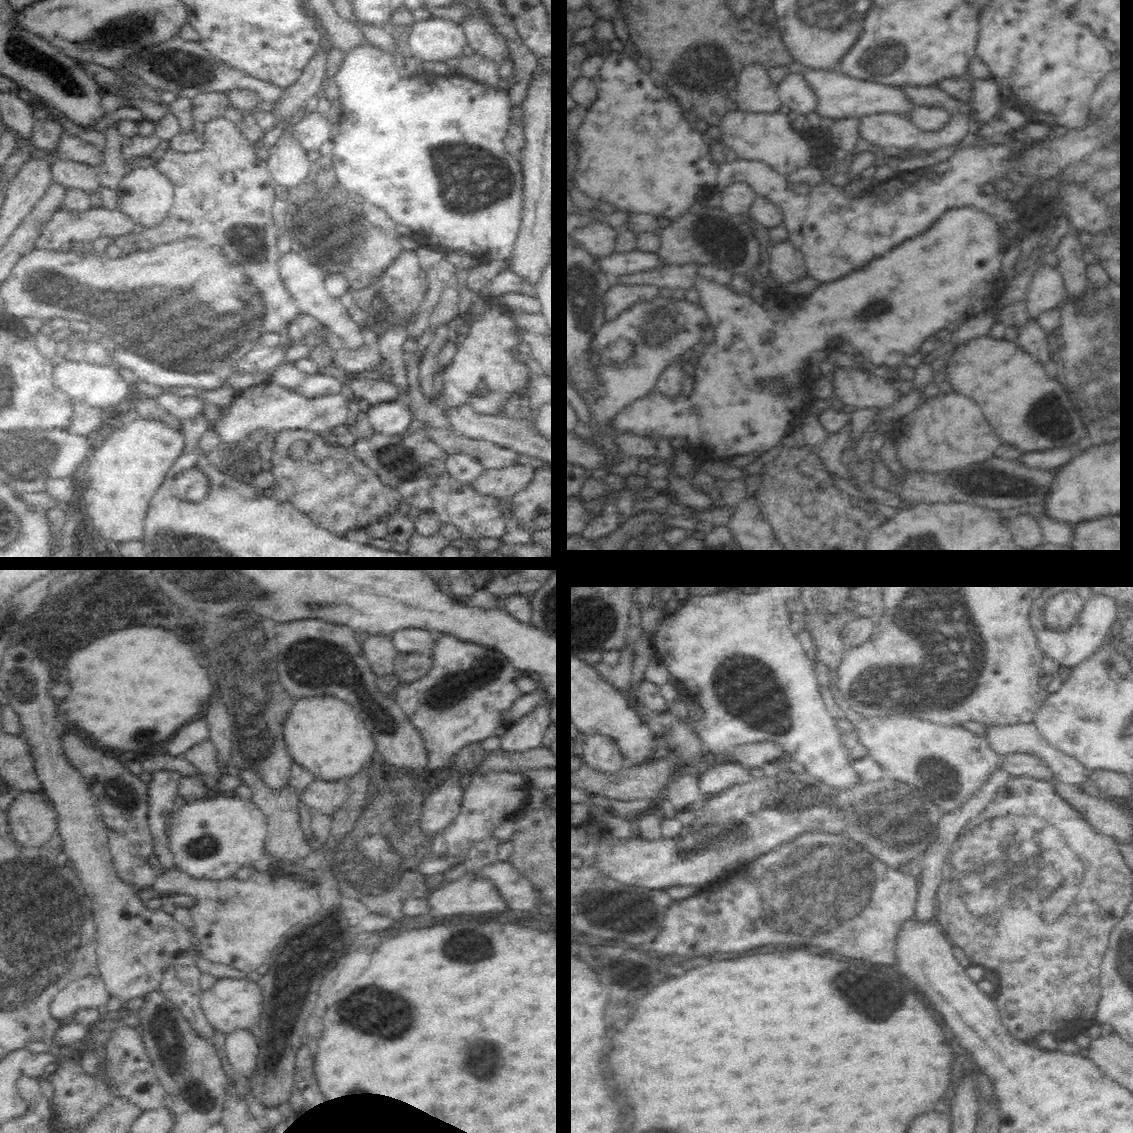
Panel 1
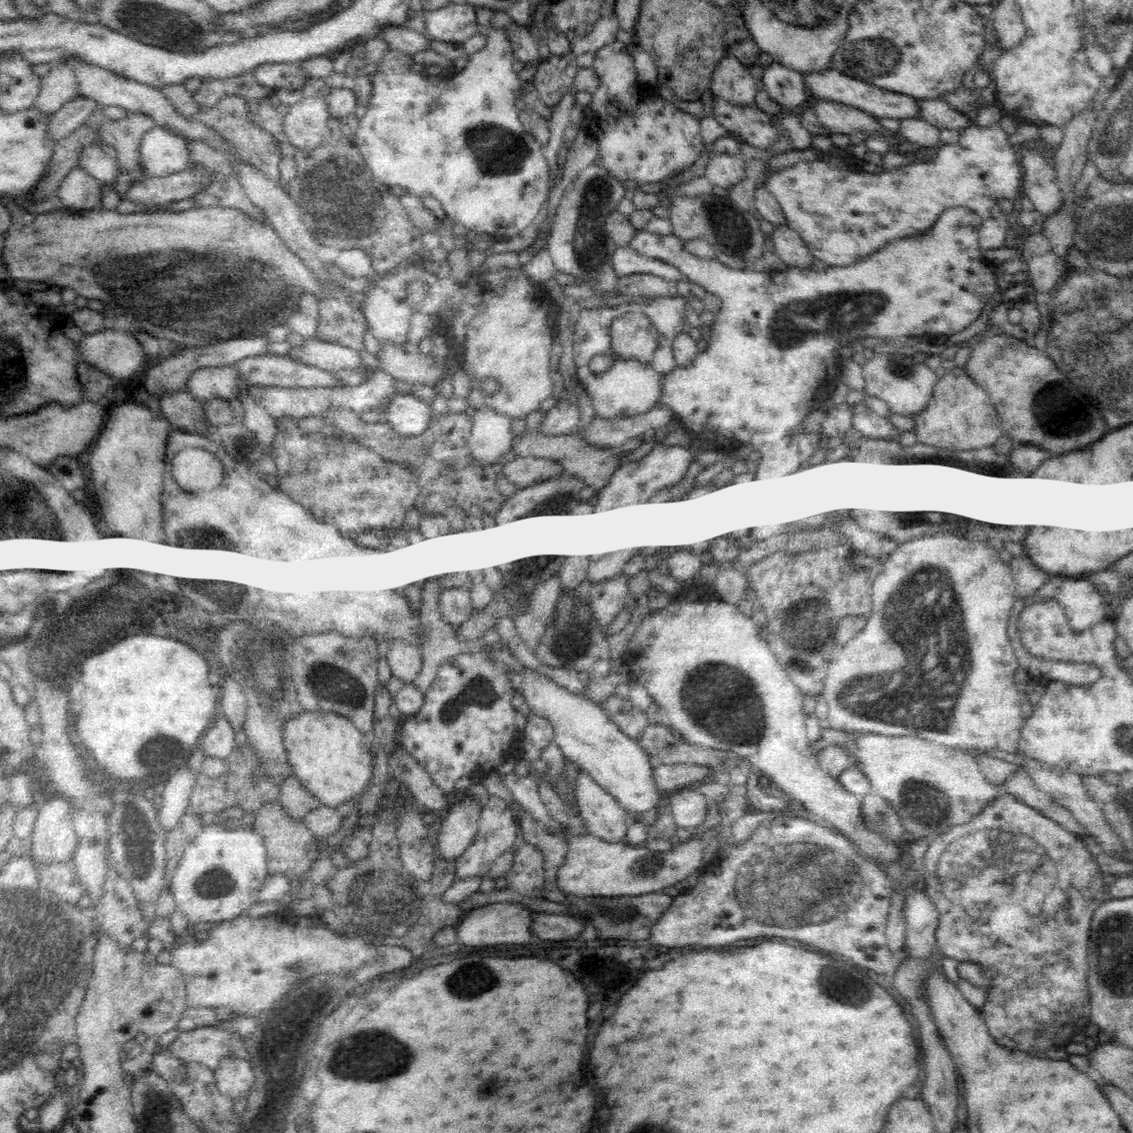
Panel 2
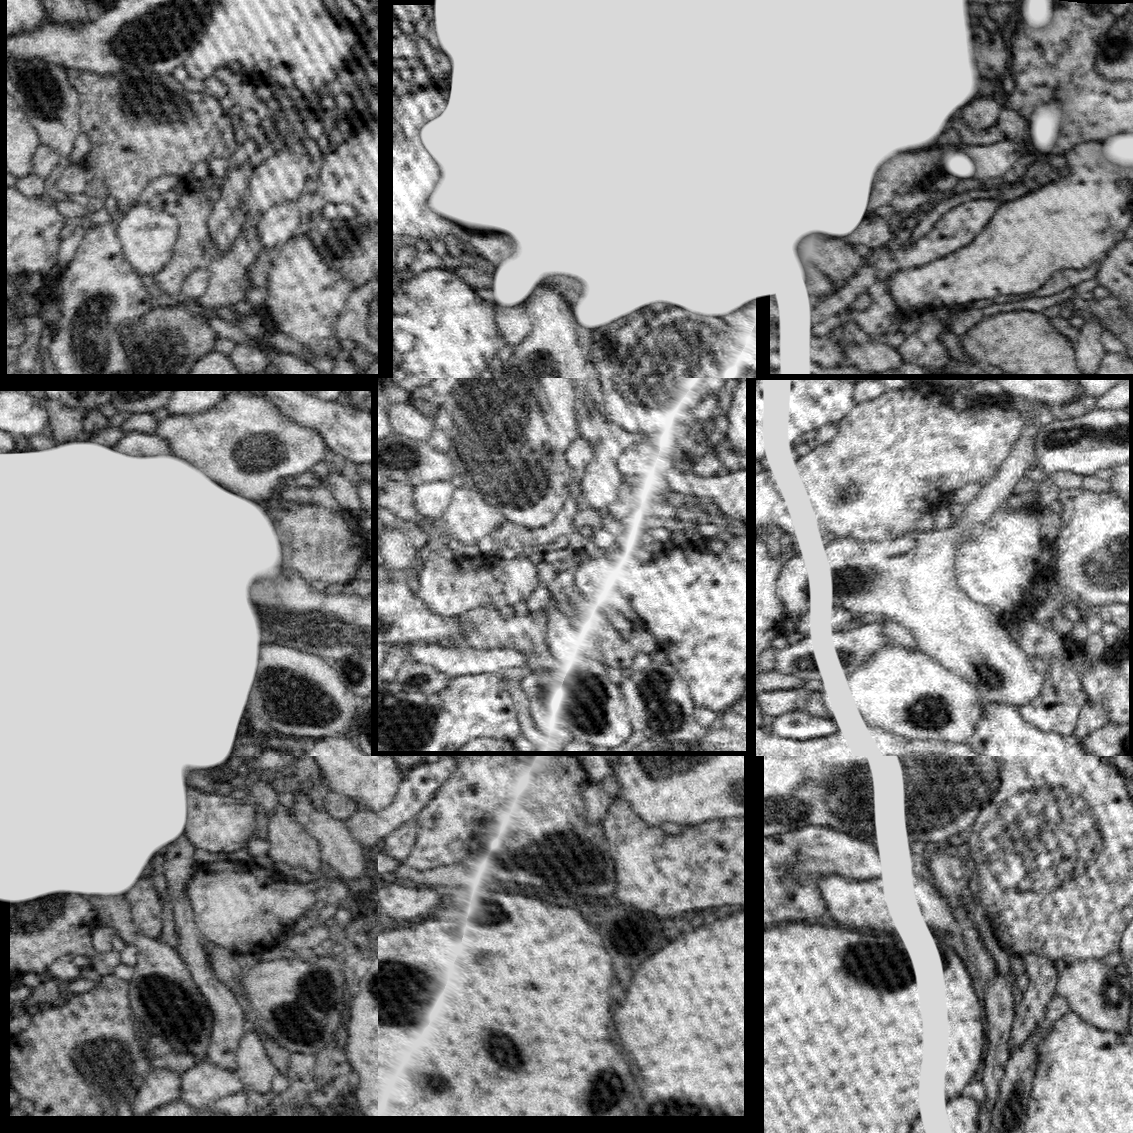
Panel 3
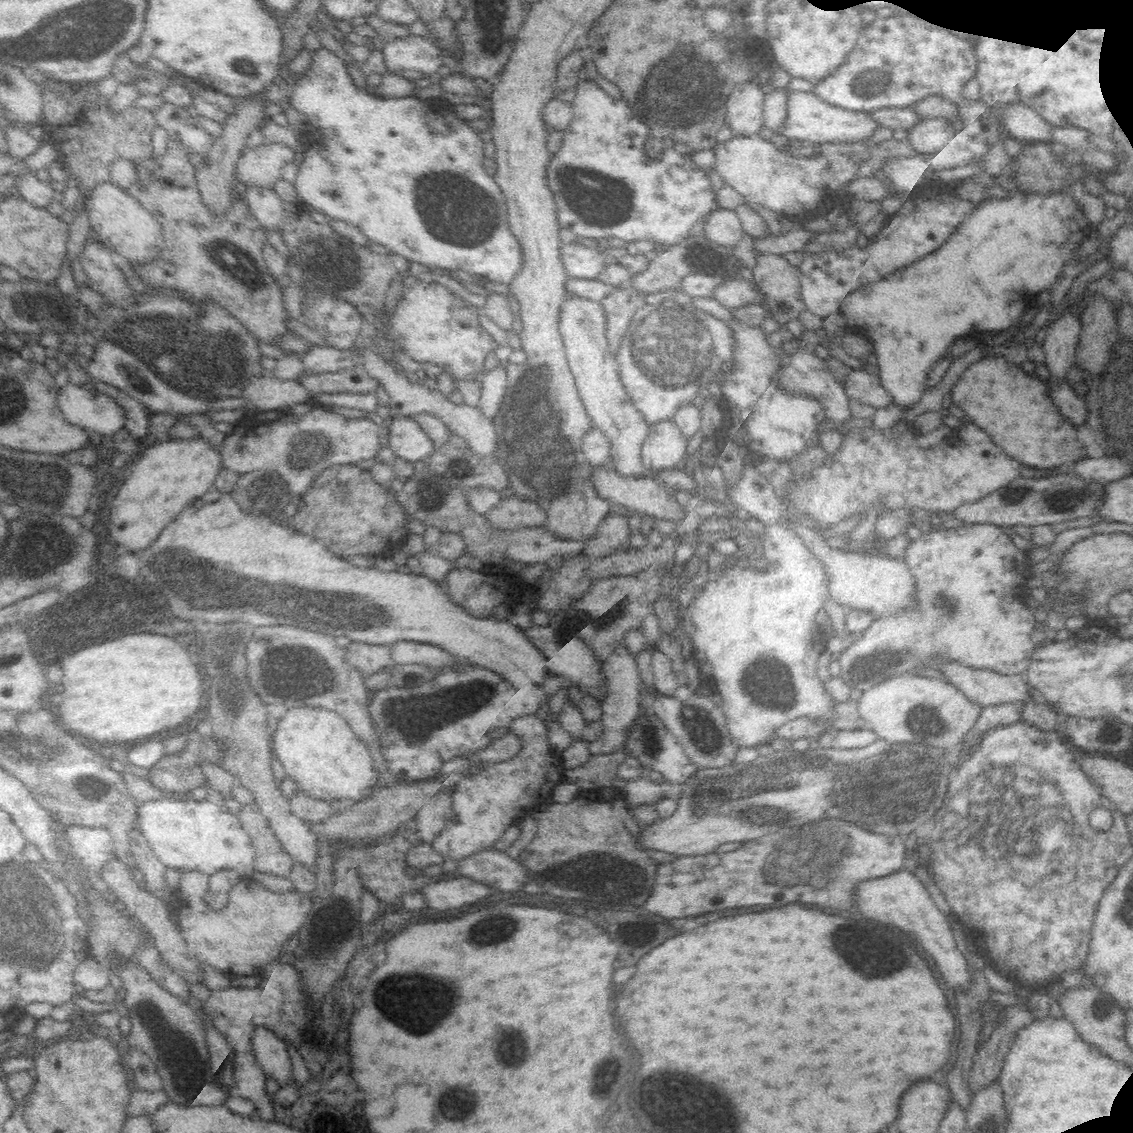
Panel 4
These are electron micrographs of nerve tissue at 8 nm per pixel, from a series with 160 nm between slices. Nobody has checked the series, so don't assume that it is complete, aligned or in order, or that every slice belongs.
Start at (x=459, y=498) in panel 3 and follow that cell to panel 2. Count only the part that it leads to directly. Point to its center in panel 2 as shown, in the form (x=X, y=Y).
(x=528, y=472)

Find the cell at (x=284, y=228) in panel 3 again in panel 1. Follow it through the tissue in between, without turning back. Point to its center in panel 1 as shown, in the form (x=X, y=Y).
(x=288, y=162)

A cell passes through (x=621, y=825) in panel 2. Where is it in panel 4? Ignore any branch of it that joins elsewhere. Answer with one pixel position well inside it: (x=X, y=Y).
(x=622, y=701)

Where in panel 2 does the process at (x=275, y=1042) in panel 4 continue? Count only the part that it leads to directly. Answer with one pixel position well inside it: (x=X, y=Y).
(x=234, y=1076)

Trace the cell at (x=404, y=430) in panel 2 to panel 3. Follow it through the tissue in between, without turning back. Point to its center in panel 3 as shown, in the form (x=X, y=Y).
(x=353, y=433)

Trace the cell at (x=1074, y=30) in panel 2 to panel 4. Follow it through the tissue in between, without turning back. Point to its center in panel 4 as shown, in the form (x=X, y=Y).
(x=1070, y=80)

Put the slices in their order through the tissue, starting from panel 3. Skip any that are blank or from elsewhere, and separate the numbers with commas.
3, 4, 1, 2

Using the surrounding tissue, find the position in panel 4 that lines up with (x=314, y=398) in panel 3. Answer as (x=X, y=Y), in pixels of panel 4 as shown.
(x=366, y=398)

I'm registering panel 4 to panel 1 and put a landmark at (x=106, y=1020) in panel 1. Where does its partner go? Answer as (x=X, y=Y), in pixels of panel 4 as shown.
(x=98, y=1018)

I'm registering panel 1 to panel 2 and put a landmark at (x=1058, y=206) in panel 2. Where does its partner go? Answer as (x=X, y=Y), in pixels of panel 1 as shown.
(x=1065, y=199)

